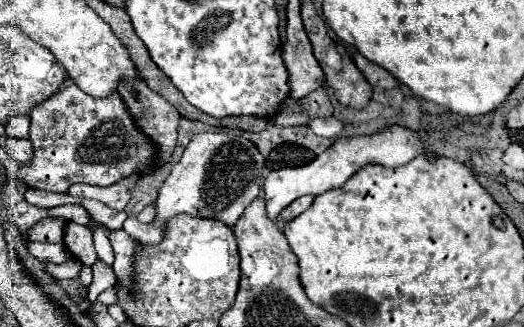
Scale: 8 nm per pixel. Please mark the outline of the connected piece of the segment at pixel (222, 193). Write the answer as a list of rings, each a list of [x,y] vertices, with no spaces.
[[[202,132],[192,136],[180,162],[172,168],[170,176],[158,190],[156,218],[150,224],[140,224],[136,218],[126,218],[124,230],[142,244],[158,244],[168,218],[186,212],[192,216],[214,218],[228,226],[234,226],[244,208],[258,196],[260,178],[264,170],[264,156],[254,142],[242,136]]]

